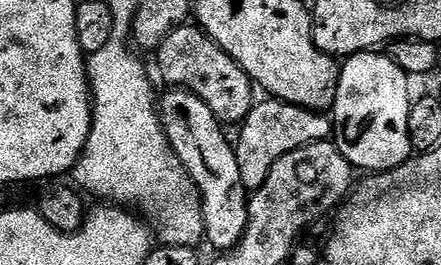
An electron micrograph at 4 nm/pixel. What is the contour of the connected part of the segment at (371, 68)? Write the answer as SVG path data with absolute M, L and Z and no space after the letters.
M379 50L359 51L356 55L349 55L343 60L336 100L330 109L330 118L336 147L354 169L360 170L361 167L364 173L393 171L413 158L414 152L410 141L410 109L414 95L408 92L408 83L410 77L395 63L391 54L381 53Z

